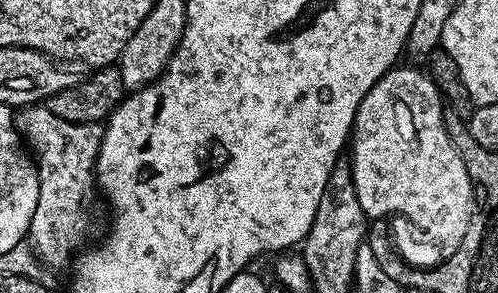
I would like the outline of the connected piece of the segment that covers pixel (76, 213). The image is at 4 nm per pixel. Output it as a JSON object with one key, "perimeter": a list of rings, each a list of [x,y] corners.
{"perimeter":[[[42,103],[19,108],[16,124],[19,134],[36,158],[40,179],[40,199],[36,199],[28,245],[34,248],[35,255],[48,268],[62,269],[66,264],[67,268],[72,261],[72,256],[69,256],[74,252],[77,254],[87,244],[90,204],[94,201],[94,193],[96,197],[94,165],[98,162],[103,126],[68,123],[68,119],[52,115],[52,111],[48,111]]]}

